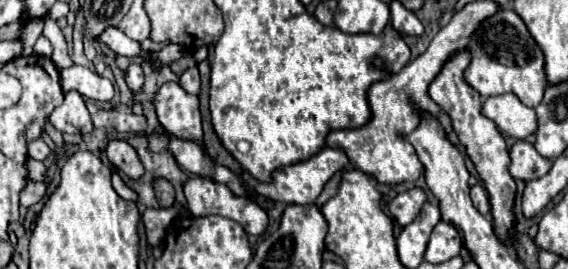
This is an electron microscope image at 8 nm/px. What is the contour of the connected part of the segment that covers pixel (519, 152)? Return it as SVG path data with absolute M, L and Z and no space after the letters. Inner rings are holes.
M516 141L510 149L510 165L508 171L514 179L532 181L542 175L546 175L552 167L552 161L544 159L532 143L528 141Z

